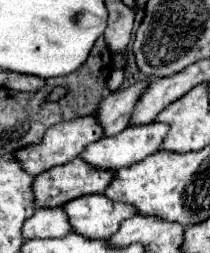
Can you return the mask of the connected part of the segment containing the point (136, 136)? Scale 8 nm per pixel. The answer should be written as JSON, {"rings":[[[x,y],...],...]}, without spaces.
{"rings":[[[152,122],[144,126],[132,126],[116,136],[92,142],[88,148],[84,148],[80,158],[96,170],[100,168],[116,172],[120,168],[138,164],[146,156],[158,152],[166,132],[168,132],[166,124]]]}

